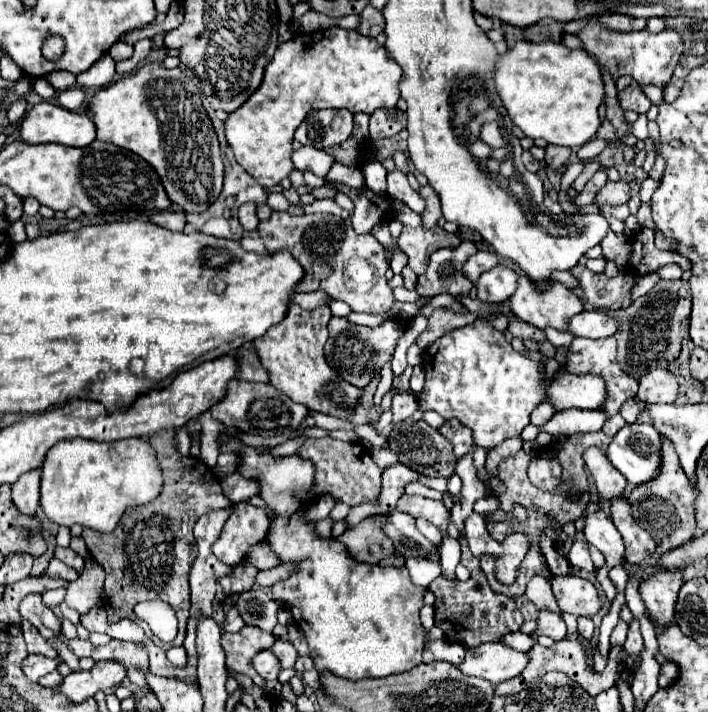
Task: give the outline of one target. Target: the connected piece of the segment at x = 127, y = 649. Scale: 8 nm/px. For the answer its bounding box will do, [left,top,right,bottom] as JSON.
[65,640,151,690]

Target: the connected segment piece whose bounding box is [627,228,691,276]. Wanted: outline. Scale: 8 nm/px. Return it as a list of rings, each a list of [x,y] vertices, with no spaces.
[[[641,228],[637,234],[631,236],[631,256],[627,262],[627,272],[629,274],[651,274],[657,272],[659,268],[663,268],[669,262],[679,264],[683,270],[691,268],[689,258],[685,258],[683,254],[677,254],[673,250],[659,250],[653,242],[655,234],[649,228]]]

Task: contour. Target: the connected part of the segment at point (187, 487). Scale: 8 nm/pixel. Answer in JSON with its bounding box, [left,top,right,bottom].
[83,430,231,646]

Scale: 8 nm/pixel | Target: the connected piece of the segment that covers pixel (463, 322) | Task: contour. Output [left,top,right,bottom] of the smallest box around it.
[415,310,477,348]

